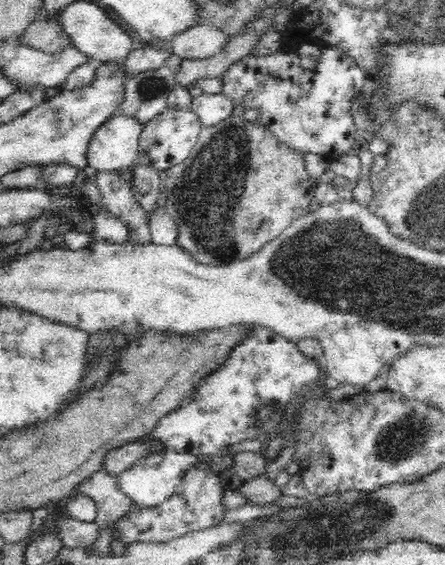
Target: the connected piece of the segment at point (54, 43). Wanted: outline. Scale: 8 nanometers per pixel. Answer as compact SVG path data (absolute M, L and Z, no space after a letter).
M57 17L29 24L21 35L21 40L36 50L44 50L52 54L73 46L70 35L64 30L63 24L57 20Z

